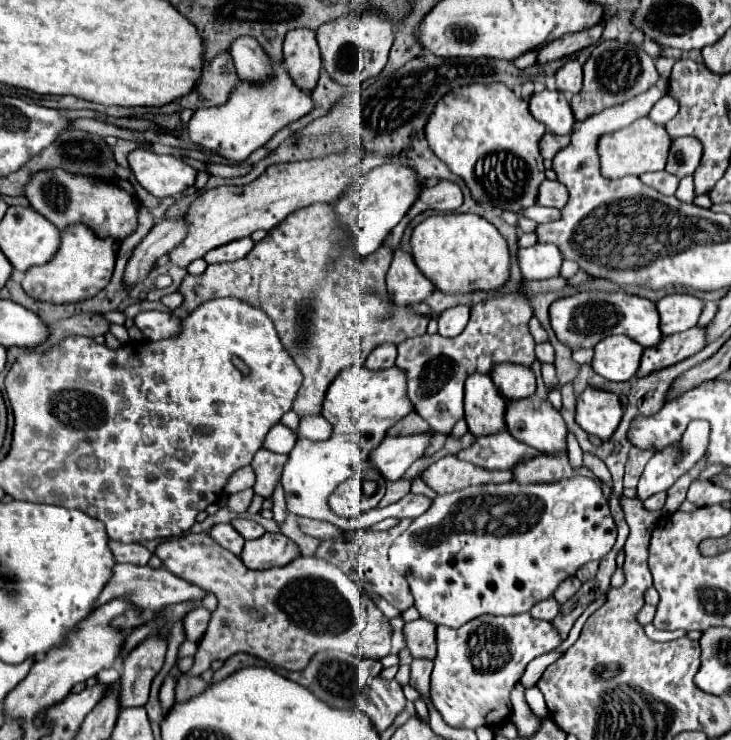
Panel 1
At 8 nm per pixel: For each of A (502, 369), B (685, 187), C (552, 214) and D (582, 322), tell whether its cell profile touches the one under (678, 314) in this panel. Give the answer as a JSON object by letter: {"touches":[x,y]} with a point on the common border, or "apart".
{"A":"apart","B":"apart","C":"apart","D":{"touches":[659,319]}}

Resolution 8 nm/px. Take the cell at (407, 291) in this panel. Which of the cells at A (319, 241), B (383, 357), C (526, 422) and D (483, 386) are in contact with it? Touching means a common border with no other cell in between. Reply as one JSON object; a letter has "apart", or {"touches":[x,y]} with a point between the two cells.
{"A":{"touches":[386,272]},"B":"apart","C":"apart","D":"apart"}

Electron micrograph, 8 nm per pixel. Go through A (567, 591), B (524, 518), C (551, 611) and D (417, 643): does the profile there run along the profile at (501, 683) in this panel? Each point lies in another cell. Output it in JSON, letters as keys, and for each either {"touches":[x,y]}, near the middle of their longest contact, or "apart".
{"A":"apart","B":{"touches":[483,615]},"C":{"touches":[538,618]},"D":{"touches":[435,643]}}

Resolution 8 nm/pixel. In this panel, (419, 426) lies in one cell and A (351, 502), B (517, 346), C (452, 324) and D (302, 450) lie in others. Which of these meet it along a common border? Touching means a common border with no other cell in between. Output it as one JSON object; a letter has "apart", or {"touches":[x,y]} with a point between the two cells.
{"A":"apart","B":{"touches":[423,418]},"C":"apart","D":{"touches":[397,421]}}

